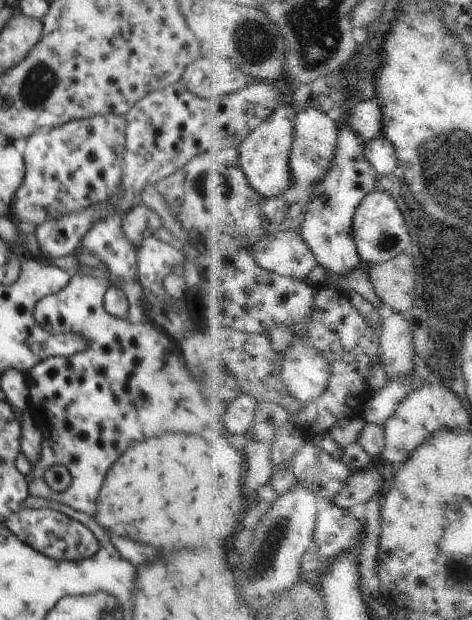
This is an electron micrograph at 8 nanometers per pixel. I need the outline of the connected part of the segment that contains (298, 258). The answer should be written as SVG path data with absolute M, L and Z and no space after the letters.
M289 231L270 234L251 247L251 250L254 251L254 257L264 269L291 278L307 280L311 273L320 267L315 251L312 251L302 232Z

